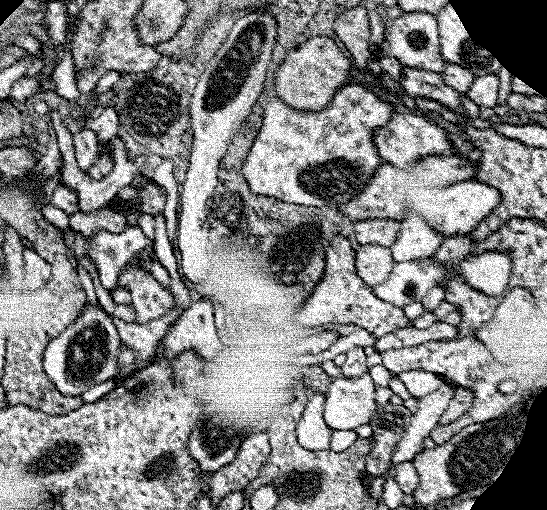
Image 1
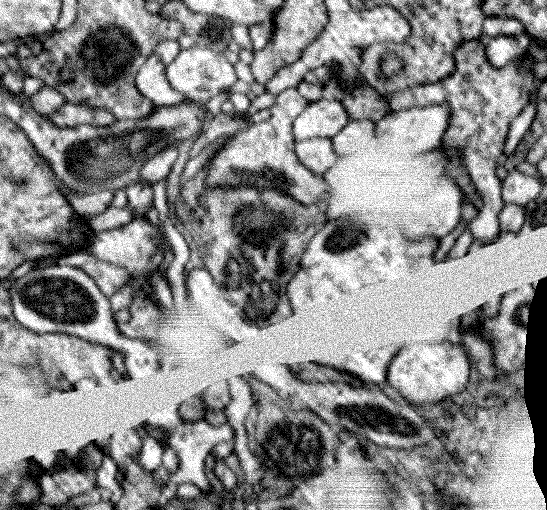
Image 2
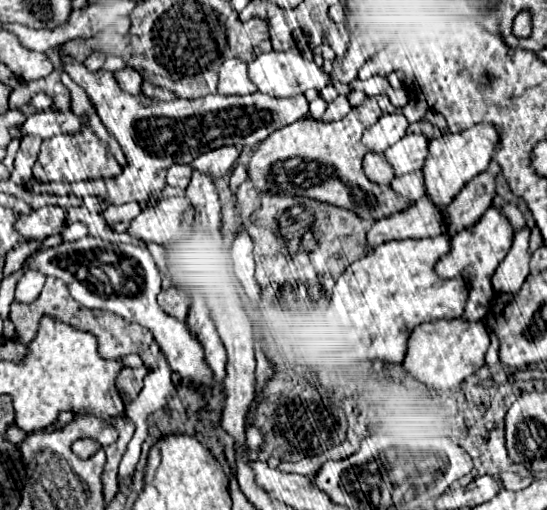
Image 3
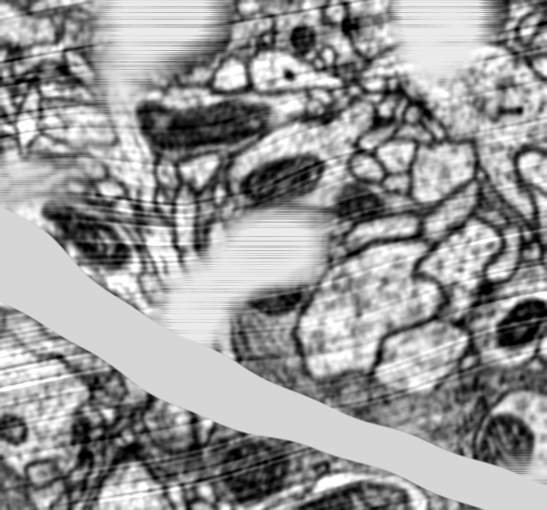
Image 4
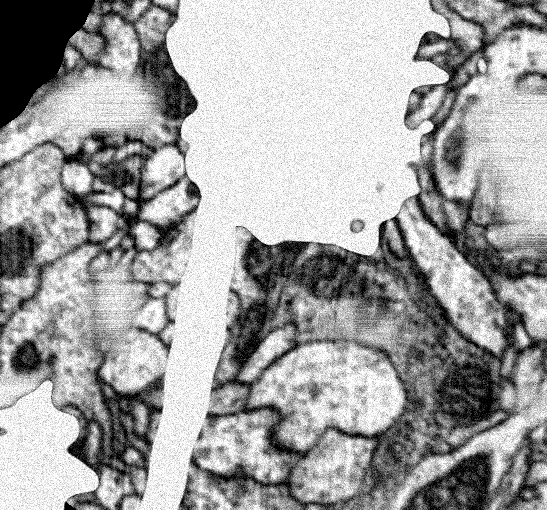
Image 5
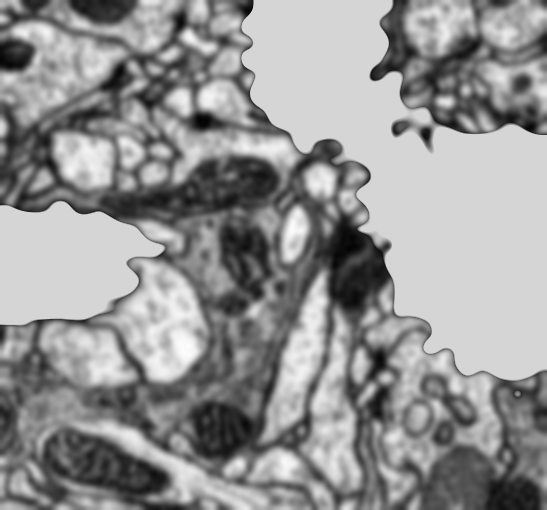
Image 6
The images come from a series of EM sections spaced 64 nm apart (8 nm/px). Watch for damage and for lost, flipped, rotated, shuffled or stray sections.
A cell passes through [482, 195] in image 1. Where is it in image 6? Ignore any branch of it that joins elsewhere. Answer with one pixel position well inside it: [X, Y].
[87, 162]

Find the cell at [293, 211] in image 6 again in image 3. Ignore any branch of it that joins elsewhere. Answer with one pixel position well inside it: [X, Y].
[243, 261]

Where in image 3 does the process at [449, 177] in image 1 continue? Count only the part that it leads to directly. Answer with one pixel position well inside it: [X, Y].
[478, 196]

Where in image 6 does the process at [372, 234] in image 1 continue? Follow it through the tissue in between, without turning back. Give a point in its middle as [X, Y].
[126, 182]

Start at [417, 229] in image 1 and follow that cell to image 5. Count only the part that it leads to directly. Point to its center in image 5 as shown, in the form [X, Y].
[152, 316]

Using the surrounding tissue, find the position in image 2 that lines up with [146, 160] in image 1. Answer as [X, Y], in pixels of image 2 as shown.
[255, 421]

